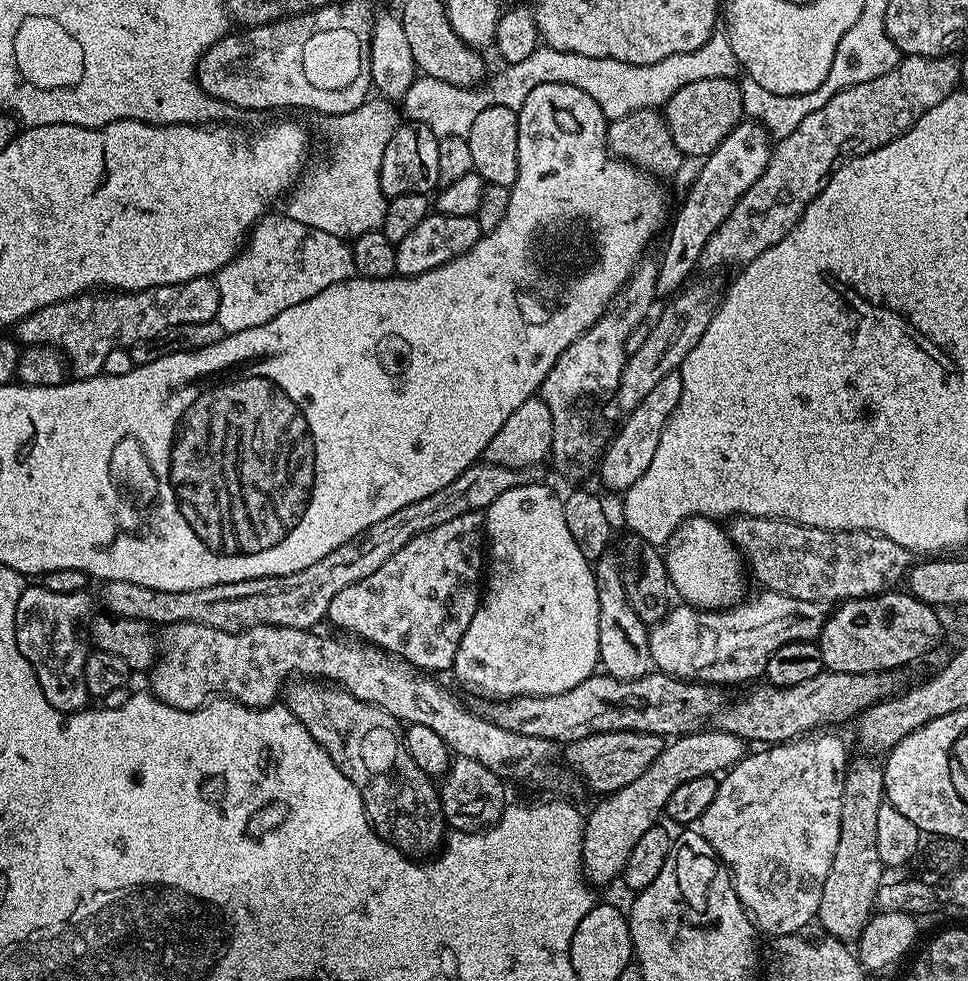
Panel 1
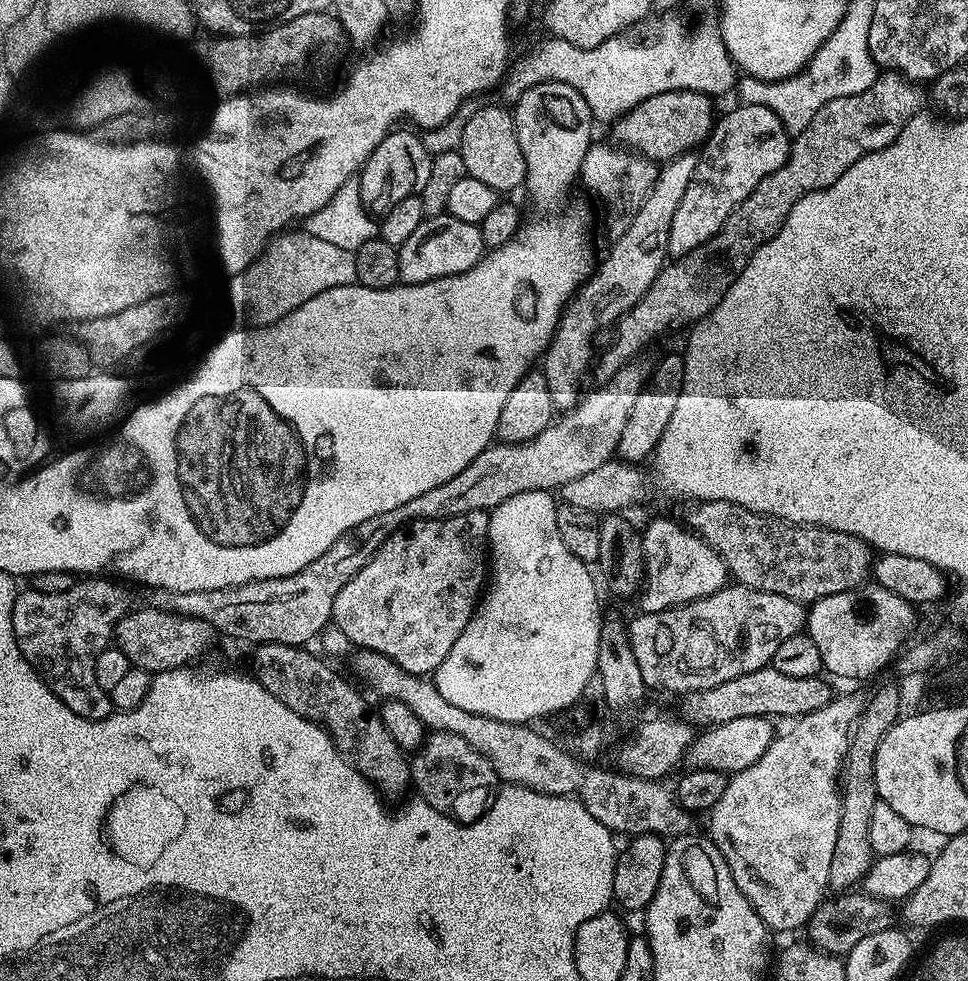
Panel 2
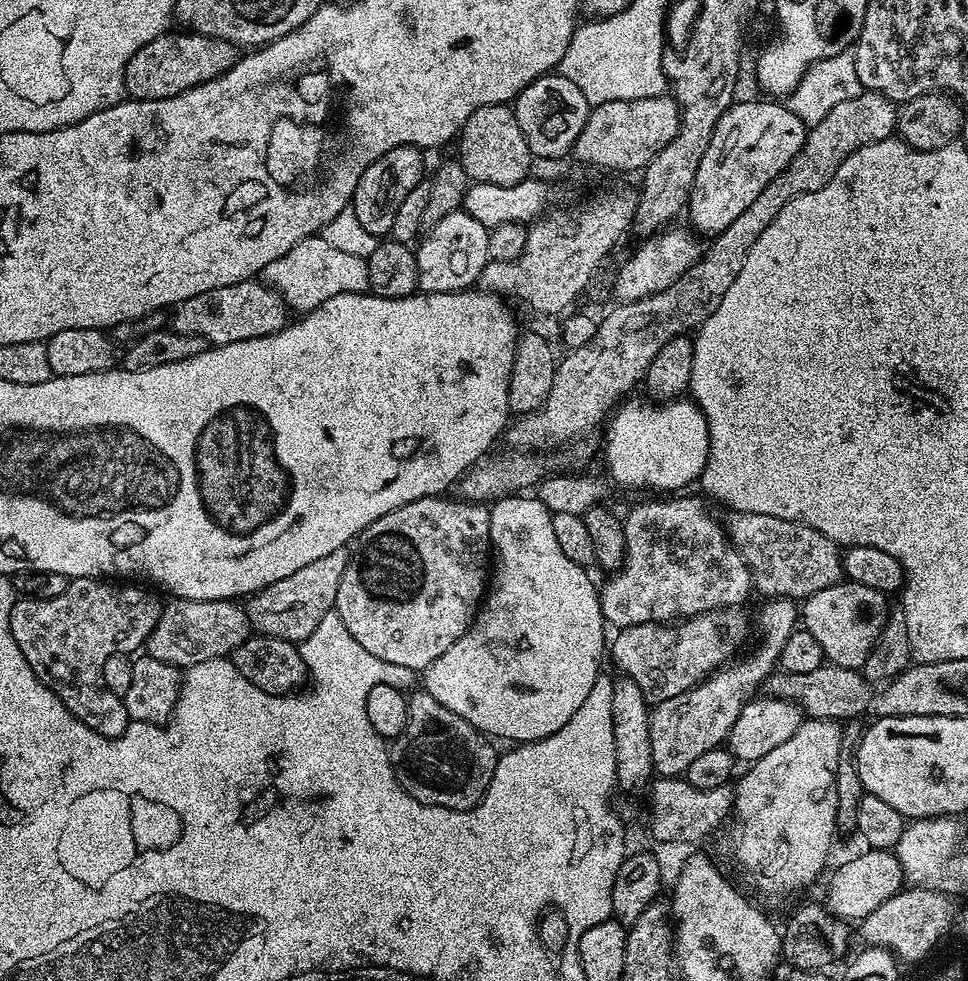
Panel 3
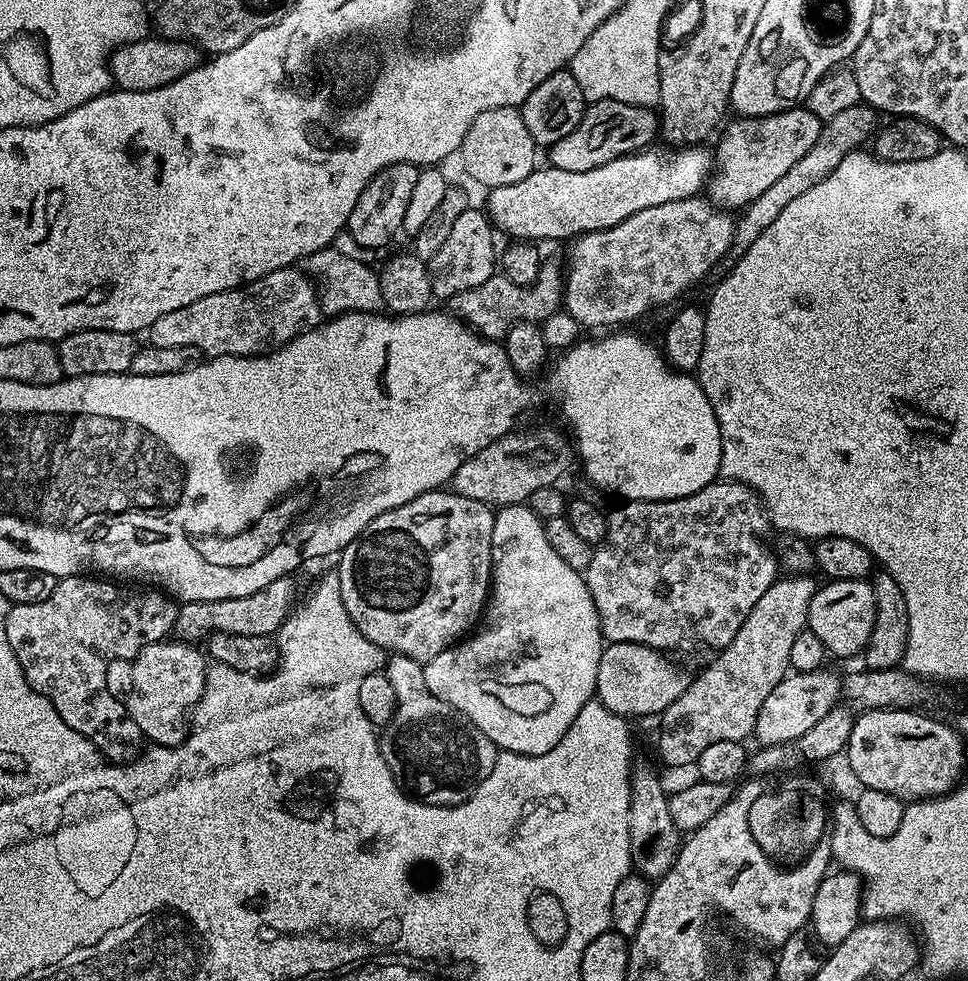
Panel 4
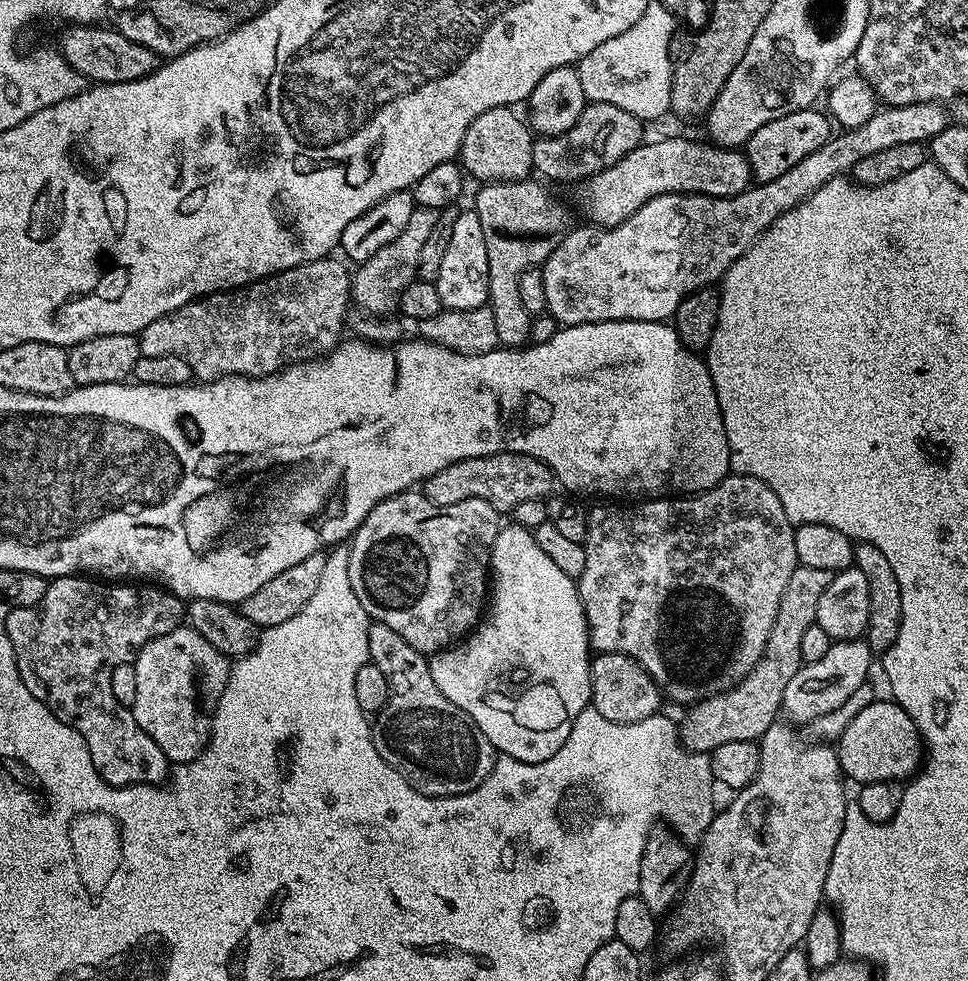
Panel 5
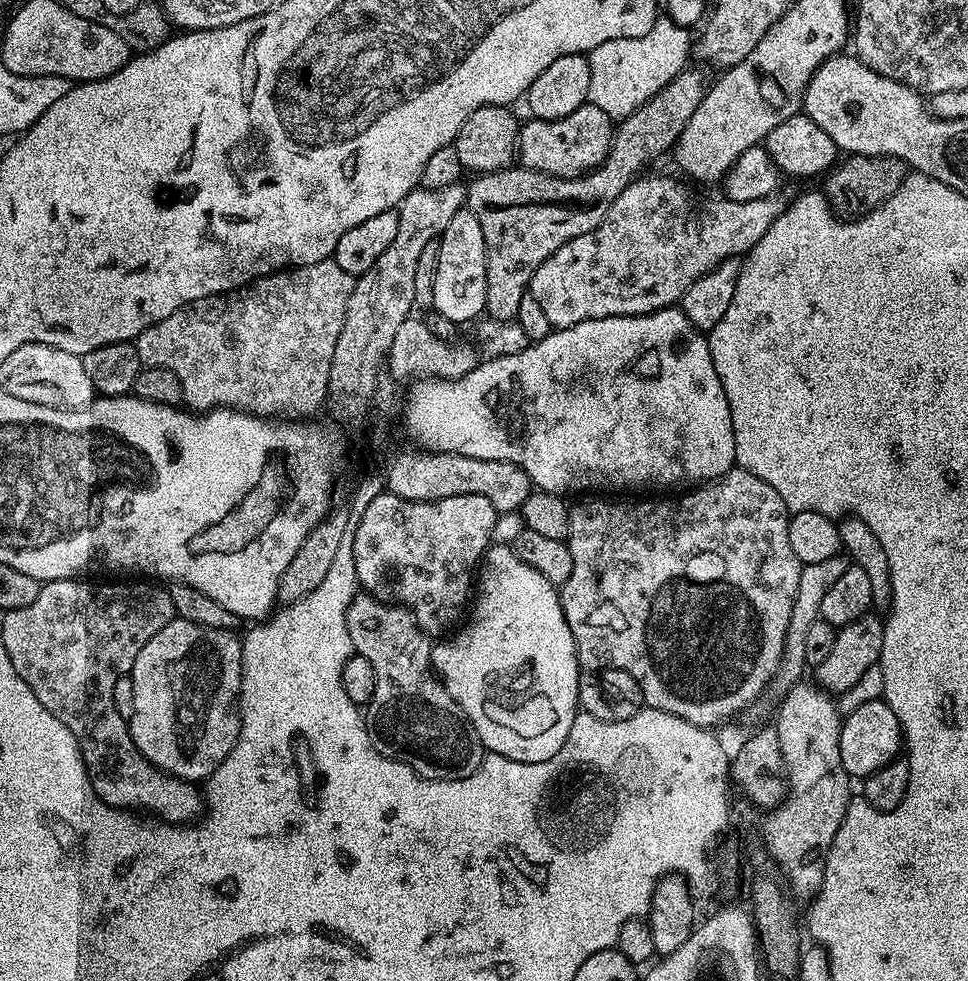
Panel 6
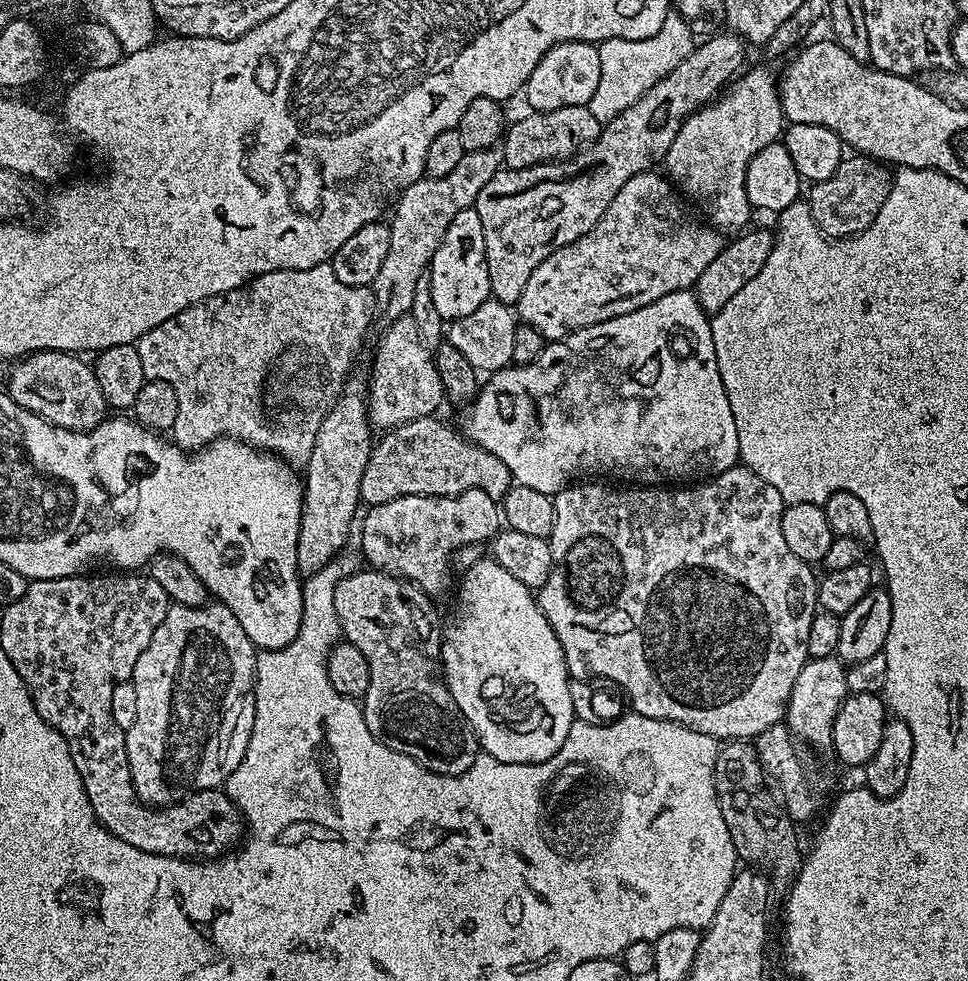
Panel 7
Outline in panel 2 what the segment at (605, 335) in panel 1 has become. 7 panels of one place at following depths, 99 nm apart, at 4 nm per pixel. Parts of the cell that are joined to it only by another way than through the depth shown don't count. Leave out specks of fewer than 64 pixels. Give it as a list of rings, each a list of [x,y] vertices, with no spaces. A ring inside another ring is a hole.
[[[695,151],[686,152],[683,156],[675,156],[660,168],[654,190],[650,190],[646,202],[642,202],[642,210],[634,214],[634,222],[626,226],[621,236],[615,237],[613,244],[616,245],[609,250],[608,257],[601,264],[599,261],[598,267],[564,309],[560,325],[556,327],[556,333],[542,357],[542,371],[550,390],[553,409],[571,410],[582,399],[580,383],[594,364],[592,335],[600,324],[600,312],[627,312],[640,301],[646,290],[650,290],[654,278],[658,278],[660,271],[669,263],[670,224],[674,222],[674,214],[682,203],[682,194],[686,194],[686,186],[690,186],[690,178],[694,178],[697,159]]]

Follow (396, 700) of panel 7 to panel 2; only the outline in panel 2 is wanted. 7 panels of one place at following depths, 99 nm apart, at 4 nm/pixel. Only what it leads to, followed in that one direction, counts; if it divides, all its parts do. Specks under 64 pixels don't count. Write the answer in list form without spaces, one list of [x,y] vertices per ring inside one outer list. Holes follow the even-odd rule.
[[[429,731],[424,745],[411,757],[411,787],[416,788],[415,795],[424,800],[434,810],[443,812],[462,824],[478,819],[492,805],[502,781],[494,766],[458,734]]]

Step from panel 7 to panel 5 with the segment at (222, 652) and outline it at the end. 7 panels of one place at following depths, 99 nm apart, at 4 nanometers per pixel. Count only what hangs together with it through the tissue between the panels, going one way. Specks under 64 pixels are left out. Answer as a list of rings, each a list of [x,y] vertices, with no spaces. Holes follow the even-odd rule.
[[[181,626],[146,642],[134,663],[135,693],[130,707],[138,726],[158,742],[158,750],[173,765],[190,763],[208,745],[212,716],[228,681],[229,657],[214,650],[192,627]]]

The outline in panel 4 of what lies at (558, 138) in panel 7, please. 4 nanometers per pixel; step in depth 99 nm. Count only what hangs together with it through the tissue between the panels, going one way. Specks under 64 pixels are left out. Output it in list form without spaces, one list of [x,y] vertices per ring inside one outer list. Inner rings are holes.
[[[597,100],[589,103],[584,116],[558,142],[547,149],[547,163],[558,170],[594,170],[614,158],[622,158],[631,152],[643,152],[658,136],[658,116],[652,108],[639,108],[626,102]]]

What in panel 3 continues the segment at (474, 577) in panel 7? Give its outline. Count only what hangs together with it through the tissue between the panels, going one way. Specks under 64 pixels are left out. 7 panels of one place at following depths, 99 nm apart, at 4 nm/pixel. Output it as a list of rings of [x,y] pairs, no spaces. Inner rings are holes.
[[[517,494],[504,496],[495,501],[490,508],[490,548],[494,553],[494,571],[490,576],[490,591],[487,593],[486,602],[481,603],[480,611],[472,620],[472,627],[442,658],[438,658],[429,668],[423,669],[422,688],[428,692],[439,704],[446,706],[446,710],[454,710],[458,718],[466,718],[470,726],[474,726],[479,732],[483,732],[489,738],[500,740],[512,740],[508,742],[531,742],[541,740],[566,726],[570,717],[582,706],[586,694],[590,694],[590,686],[594,686],[596,677],[601,675],[600,659],[606,656],[606,636],[604,640],[604,628],[606,621],[600,609],[600,594],[597,585],[592,585],[592,580],[587,576],[585,565],[570,562],[566,554],[562,554],[562,546],[558,546],[558,538],[554,534],[554,522],[552,511],[546,508],[535,495]]]

